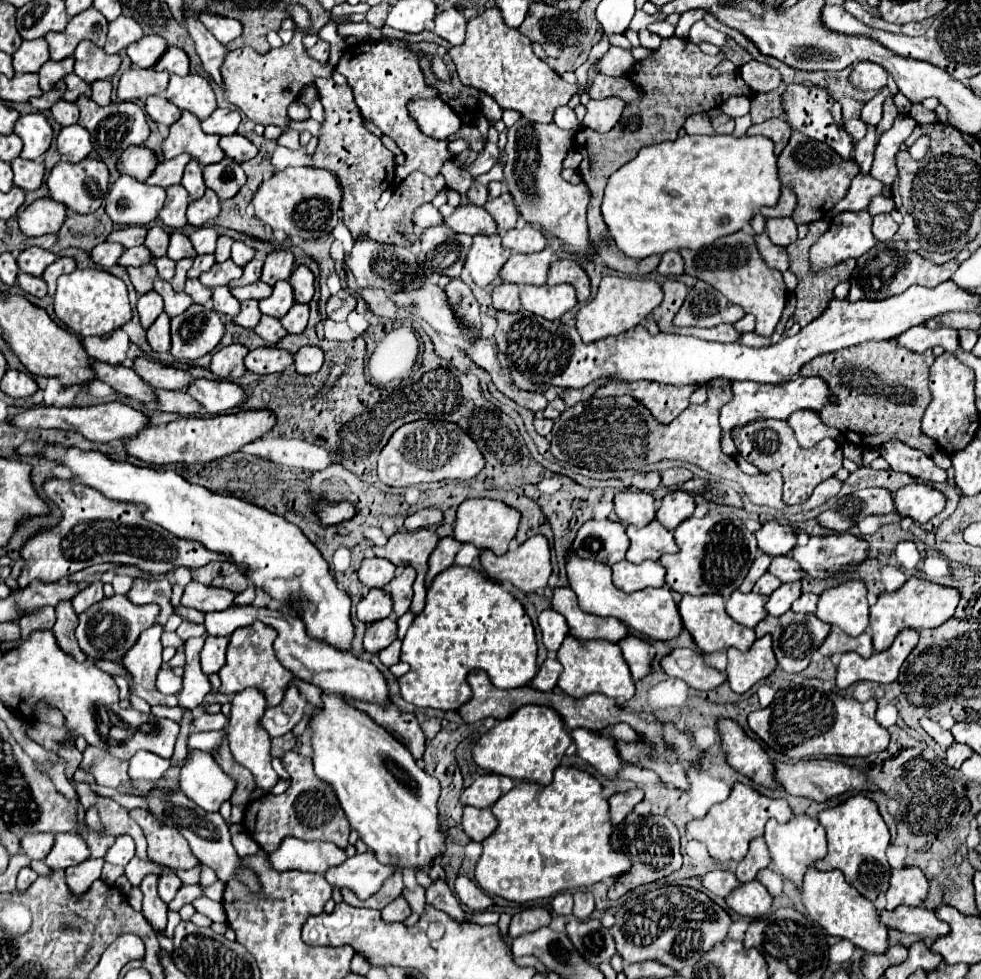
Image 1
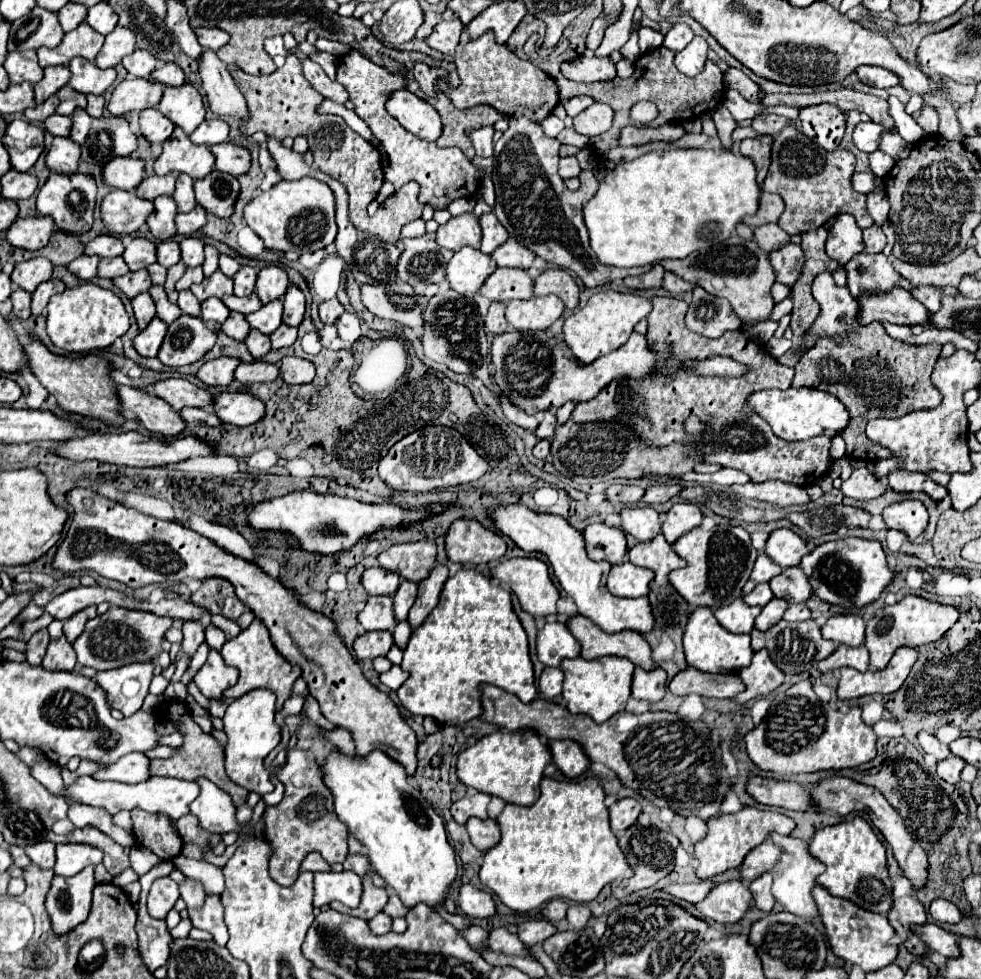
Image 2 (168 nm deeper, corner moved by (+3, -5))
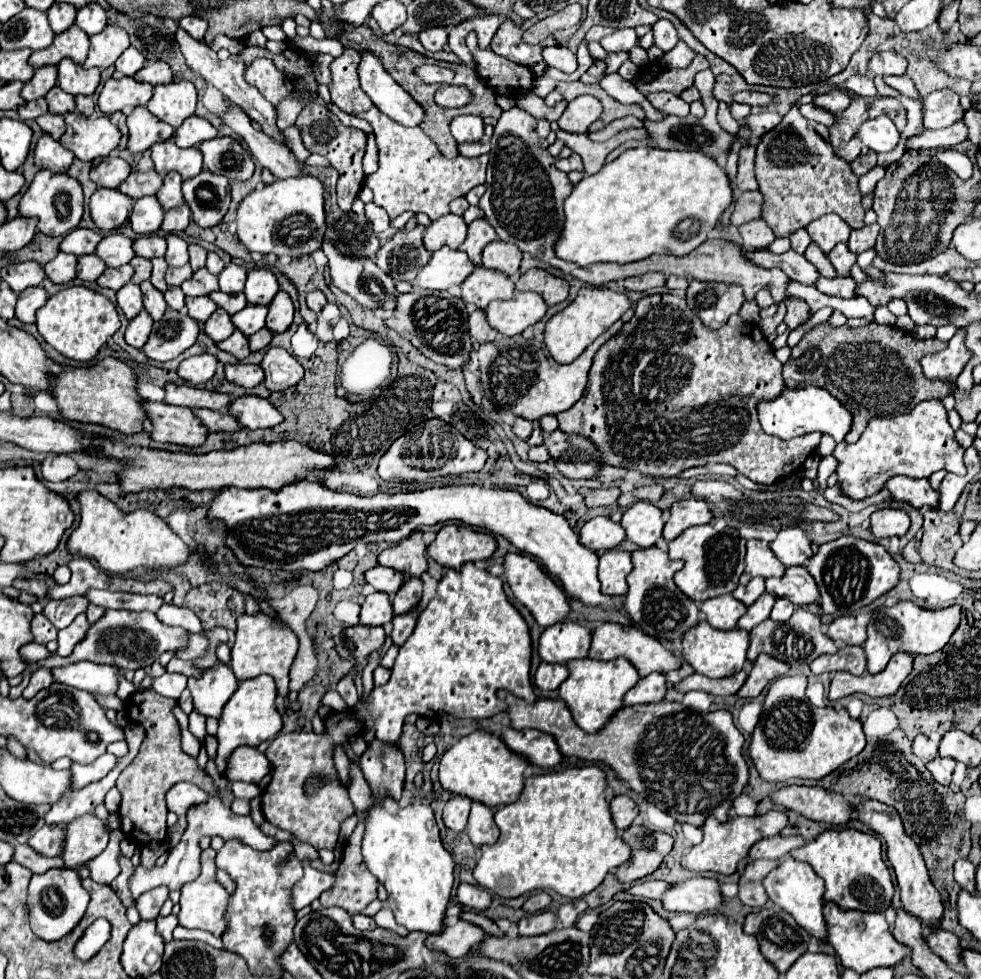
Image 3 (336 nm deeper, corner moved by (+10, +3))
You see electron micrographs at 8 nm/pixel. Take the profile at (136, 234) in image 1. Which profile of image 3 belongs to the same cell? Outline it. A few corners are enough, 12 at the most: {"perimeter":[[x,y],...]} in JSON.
{"perimeter":[[76,228],[66,234],[60,250],[76,256],[96,252],[102,236]]}

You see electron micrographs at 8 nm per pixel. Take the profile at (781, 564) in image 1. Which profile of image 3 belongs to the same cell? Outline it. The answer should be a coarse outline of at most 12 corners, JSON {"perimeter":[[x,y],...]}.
{"perimeter":[[804,566],[766,578],[766,592],[796,606],[816,602],[816,582]]}

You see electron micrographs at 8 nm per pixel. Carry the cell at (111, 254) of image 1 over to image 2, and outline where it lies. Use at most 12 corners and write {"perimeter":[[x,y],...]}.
{"perimeter":[[79,256],[67,270],[81,280],[97,276],[97,256]]}

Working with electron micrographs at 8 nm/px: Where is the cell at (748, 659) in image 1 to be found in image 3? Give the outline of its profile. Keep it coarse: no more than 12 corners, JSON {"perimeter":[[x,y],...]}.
{"perimeter":[[758,656],[736,696],[754,698],[788,672],[788,664]]}

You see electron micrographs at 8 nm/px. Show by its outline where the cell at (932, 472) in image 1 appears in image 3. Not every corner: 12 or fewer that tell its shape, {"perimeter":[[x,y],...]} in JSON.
{"perimeter":[[894,476],[886,488],[894,500],[916,508],[936,506],[940,494],[928,478]]}

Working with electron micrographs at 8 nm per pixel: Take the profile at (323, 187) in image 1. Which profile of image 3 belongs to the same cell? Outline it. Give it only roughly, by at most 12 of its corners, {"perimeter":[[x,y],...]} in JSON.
{"perimeter":[[274,180],[238,206],[250,252],[292,258],[322,246],[324,184]]}

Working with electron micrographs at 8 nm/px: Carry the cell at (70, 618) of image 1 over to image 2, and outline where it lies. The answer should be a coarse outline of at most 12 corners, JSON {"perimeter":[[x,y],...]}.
{"perimeter":[[65,640],[51,642],[43,658],[45,670],[73,672],[77,656]]}

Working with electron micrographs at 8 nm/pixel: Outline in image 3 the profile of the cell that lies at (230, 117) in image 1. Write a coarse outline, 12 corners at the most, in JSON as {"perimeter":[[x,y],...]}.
{"perimeter":[[190,116],[174,134],[180,148],[218,136],[200,116]]}

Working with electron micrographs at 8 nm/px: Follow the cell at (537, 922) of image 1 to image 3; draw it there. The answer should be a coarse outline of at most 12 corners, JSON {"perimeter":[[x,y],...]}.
{"perimeter":[[550,910],[530,914],[518,922],[520,936],[538,936],[554,930]]}

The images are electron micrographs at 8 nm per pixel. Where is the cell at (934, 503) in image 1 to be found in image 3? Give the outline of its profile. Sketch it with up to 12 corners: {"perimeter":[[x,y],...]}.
{"perimeter":[[880,508],[870,516],[876,538],[904,536],[910,516],[902,508]]}

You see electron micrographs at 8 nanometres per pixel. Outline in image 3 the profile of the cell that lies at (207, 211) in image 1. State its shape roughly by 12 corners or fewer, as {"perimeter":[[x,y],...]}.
{"perimeter":[[186,204],[166,210],[162,228],[166,234],[182,232],[192,218]]}

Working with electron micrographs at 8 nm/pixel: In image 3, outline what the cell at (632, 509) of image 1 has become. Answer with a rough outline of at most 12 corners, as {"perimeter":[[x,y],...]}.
{"perimeter":[[636,502],[622,514],[628,540],[650,548],[662,536],[664,512]]}

